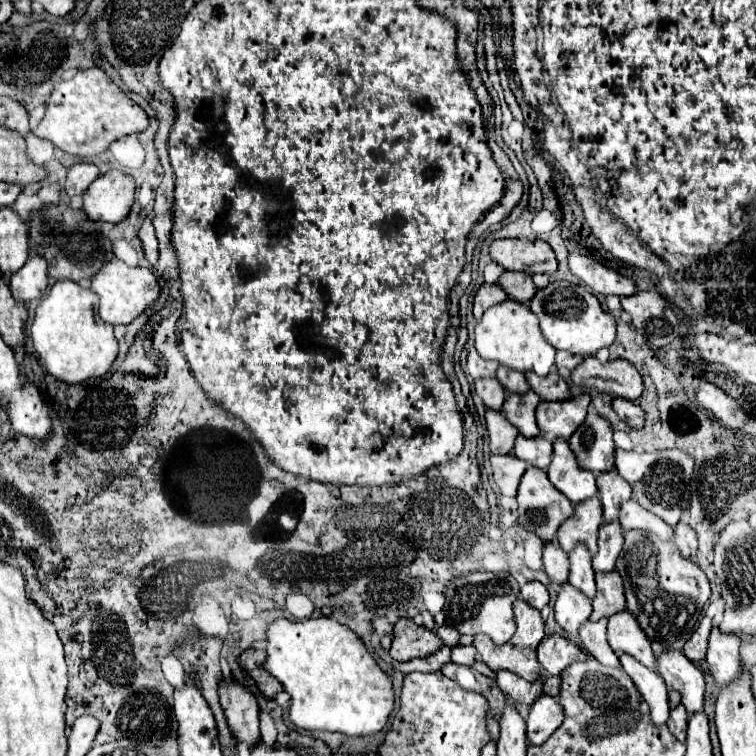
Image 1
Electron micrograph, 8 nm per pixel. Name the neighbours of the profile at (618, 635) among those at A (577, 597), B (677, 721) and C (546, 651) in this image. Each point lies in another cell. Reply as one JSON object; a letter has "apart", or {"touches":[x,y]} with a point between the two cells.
{"A":"apart","B":"apart","C":"apart"}

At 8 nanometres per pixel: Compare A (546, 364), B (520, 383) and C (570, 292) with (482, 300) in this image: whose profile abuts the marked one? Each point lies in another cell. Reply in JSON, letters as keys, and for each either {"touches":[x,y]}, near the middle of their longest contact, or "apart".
{"A":{"touches":[490,307]},"B":"apart","C":"apart"}

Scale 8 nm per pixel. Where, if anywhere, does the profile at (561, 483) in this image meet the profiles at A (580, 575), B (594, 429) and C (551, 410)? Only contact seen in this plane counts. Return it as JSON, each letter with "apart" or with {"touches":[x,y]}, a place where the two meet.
{"A":"apart","B":{"touches":[577,459]},"C":{"touches":[560,437]}}

